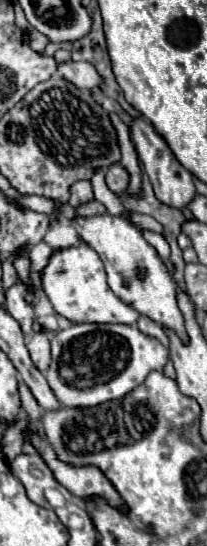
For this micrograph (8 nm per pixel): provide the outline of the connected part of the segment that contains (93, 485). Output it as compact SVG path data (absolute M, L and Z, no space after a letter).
M31 432L25 434L27 438L33 438L33 446L37 448L37 452L45 458L45 462L49 464L49 468L53 470L55 478L77 498L89 498L89 496L101 496L105 498L111 506L117 506L121 510L125 510L123 500L119 498L119 494L115 492L115 488L111 486L111 482L107 482L107 478L103 478L103 474L95 468L95 466L83 466L83 468L73 468L67 466L65 462L59 462L59 458L55 458L55 452L51 450L51 446L47 446L47 440L41 436L33 436Z

